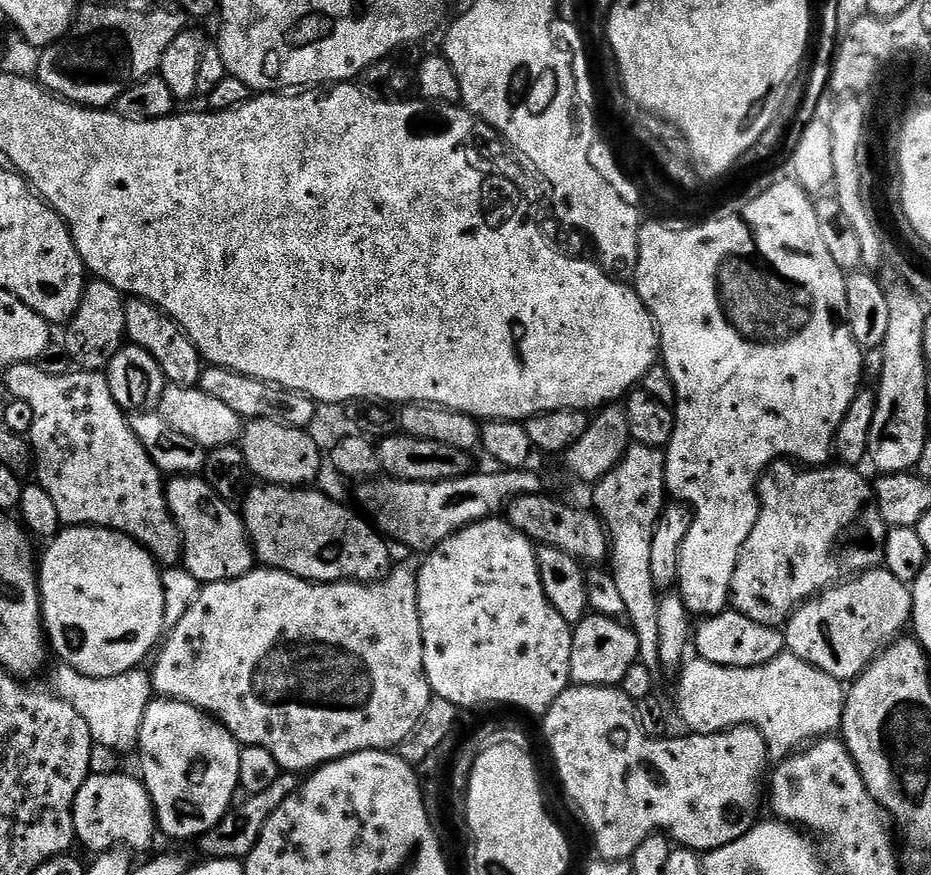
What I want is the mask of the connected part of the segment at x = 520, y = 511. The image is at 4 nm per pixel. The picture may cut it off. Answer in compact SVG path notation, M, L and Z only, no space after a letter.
M540 492L526 494L513 500L506 508L508 523L515 526L529 540L537 545L562 550L570 554L575 560L588 566L600 566L609 559L610 545L608 543L608 529L595 511L575 508L572 504L563 504L552 496L544 496Z

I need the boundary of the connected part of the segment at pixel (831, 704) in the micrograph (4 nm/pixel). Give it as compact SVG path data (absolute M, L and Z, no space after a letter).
M781 654L778 658L753 668L727 668L692 658L679 669L678 675L680 681L676 684L674 712L675 715L676 712L680 715L680 720L688 727L685 729L689 733L709 736L715 732L724 732L727 728L756 728L766 742L769 757L776 762L785 760L817 738L831 737L839 729L844 717L845 685L830 678L830 674L810 666L810 662L791 654Z

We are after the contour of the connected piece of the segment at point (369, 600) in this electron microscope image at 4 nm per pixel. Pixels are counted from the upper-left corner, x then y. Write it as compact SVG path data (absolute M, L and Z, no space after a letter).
M257 566L242 578L203 585L194 606L186 610L178 626L170 629L162 647L155 653L156 665L150 668L152 691L157 697L184 700L207 712L232 733L232 737L239 745L258 746L262 750L270 750L270 754L274 754L274 762L278 762L278 766L288 774L301 774L300 772L308 774L321 764L329 764L331 760L340 760L355 752L368 752L371 748L395 749L411 734L414 726L418 726L422 714L426 714L426 706L434 699L424 669L416 578L417 573L413 569L411 572L408 568L396 566L383 580L373 580L371 584L357 584L355 580L317 584L277 568Z

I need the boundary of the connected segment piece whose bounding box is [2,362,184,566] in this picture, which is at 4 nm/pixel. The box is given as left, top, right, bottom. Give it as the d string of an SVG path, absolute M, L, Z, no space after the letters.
M33 362L31 364L15 364L10 366L7 372L3 373L2 383L7 388L7 395L11 399L26 402L34 409L34 426L30 433L30 447L34 457L34 476L42 486L42 490L46 490L46 494L50 494L50 499L54 501L58 509L58 518L61 525L75 526L77 528L113 528L115 532L121 532L124 536L137 540L154 557L157 565L179 565L184 551L184 540L180 537L180 531L176 523L172 521L172 515L168 513L165 477L150 458L150 454L146 454L142 442L138 442L138 438L134 434L129 417L124 409L118 406L118 402L114 402L114 394L110 394L107 375L100 370L73 370L67 372L64 376L42 374L39 363Z

